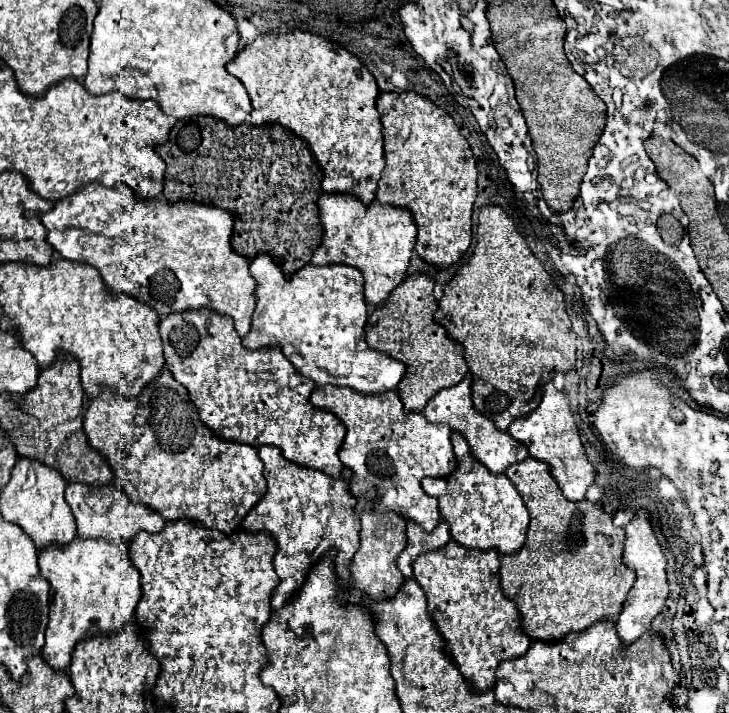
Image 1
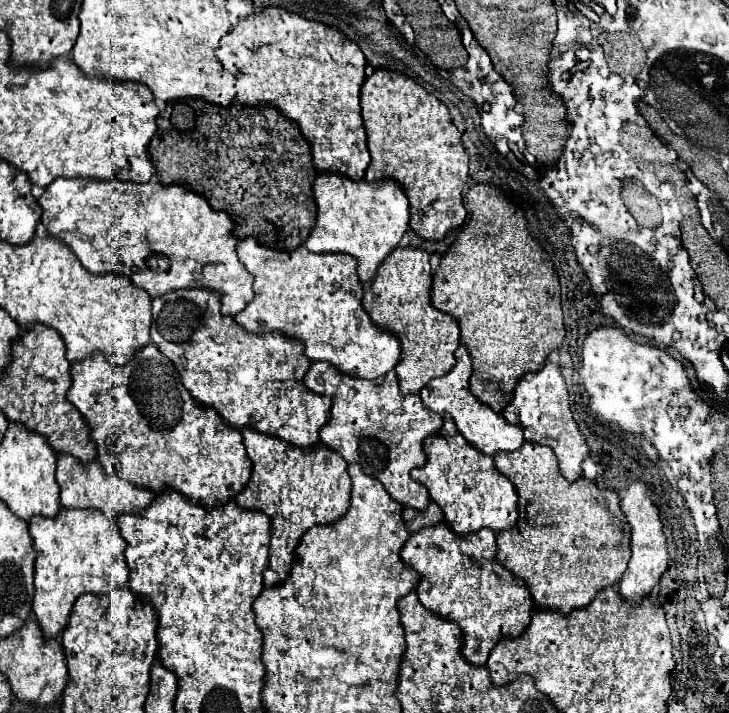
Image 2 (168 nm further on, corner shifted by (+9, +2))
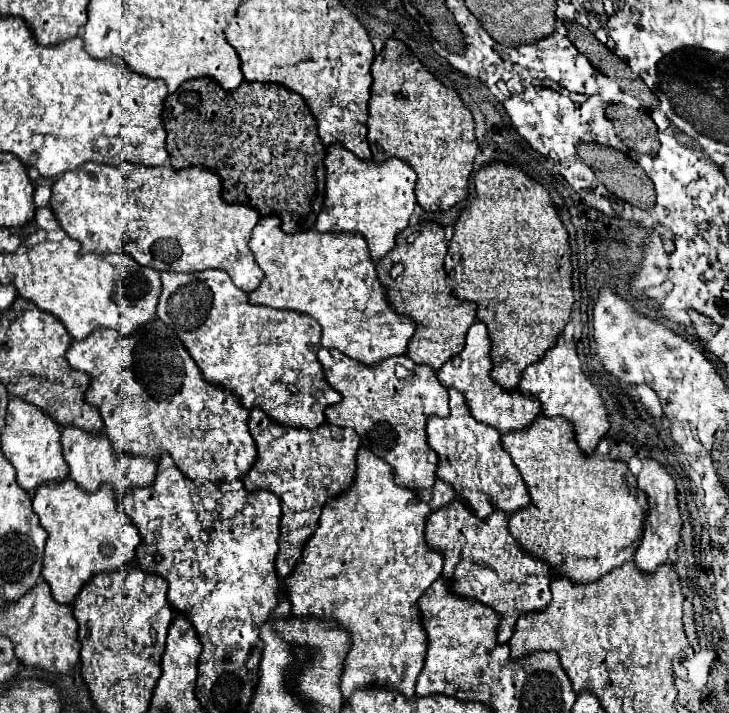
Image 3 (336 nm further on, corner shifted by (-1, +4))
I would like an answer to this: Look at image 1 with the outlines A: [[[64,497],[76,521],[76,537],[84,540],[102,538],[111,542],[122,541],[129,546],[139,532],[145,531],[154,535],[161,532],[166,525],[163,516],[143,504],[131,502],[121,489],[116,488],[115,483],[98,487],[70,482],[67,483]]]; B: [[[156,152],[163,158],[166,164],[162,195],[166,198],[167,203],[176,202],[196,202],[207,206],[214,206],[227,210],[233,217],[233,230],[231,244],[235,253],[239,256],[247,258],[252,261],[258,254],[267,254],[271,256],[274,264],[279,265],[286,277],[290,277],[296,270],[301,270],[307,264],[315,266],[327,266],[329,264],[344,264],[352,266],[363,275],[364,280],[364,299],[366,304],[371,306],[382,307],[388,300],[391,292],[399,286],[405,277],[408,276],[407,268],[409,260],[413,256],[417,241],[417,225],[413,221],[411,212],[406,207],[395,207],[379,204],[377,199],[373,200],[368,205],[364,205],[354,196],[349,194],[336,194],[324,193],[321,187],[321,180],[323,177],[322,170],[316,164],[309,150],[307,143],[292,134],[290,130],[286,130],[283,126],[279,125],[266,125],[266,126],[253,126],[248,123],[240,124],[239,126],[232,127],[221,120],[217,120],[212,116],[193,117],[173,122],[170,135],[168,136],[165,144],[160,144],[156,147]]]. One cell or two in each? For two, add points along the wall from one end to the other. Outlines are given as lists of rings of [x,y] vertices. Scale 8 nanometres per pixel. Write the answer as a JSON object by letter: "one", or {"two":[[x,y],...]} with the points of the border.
{"A":"one","B":{"two":[[322,191],[316,202],[319,221],[322,227],[321,240],[312,253],[311,262]]}}

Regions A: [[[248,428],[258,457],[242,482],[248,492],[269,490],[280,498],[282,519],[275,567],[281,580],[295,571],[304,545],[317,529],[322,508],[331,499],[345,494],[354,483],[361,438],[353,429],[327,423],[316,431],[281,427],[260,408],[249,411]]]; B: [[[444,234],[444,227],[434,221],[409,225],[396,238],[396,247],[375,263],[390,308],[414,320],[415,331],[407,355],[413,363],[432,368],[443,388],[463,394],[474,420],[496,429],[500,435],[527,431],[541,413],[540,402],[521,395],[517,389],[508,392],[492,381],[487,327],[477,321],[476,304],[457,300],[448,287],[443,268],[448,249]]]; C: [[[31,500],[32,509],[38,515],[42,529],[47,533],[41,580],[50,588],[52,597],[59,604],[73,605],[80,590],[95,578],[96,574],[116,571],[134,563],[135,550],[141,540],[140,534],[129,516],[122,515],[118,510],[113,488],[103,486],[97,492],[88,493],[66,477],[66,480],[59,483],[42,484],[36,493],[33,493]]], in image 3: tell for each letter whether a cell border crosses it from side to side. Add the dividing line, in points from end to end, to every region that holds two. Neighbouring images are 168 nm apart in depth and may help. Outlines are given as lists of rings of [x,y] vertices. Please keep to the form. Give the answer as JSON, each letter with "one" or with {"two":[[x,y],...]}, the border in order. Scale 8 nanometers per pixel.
{"A":"one","B":{"two":[[477,321],[467,330],[462,349],[434,372]]},"C":"one"}

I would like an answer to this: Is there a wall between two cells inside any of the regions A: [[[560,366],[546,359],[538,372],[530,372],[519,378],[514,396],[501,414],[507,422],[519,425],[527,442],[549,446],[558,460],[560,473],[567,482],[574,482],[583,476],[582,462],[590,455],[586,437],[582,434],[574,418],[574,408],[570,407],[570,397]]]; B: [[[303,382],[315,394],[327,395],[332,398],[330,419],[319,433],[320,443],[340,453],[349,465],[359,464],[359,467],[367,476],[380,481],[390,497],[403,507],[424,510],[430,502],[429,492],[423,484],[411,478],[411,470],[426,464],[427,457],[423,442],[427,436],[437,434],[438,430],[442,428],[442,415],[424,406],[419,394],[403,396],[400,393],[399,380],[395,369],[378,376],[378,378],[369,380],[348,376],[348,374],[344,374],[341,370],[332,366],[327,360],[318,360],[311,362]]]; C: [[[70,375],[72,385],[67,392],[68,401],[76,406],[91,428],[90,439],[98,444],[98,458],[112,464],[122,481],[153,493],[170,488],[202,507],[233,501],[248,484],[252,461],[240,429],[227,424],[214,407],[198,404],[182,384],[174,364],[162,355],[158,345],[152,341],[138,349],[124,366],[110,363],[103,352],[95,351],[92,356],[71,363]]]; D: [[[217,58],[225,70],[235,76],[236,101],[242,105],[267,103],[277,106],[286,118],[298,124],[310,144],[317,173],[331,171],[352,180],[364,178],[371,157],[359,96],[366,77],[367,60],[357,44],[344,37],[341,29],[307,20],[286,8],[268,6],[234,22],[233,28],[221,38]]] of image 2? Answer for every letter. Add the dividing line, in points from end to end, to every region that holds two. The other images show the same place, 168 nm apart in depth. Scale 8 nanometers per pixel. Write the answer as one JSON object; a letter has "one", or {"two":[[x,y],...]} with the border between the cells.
{"A":"one","B":"one","C":"one","D":"one"}

